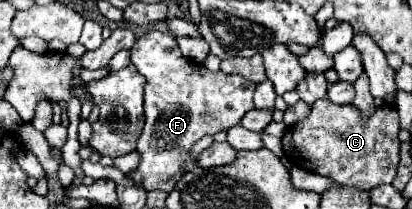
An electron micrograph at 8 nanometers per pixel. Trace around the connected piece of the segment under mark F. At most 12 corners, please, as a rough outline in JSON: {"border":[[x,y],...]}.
{"border":[[149,31],[145,75],[147,191],[173,191],[189,149],[237,125],[255,83],[209,71]]}

